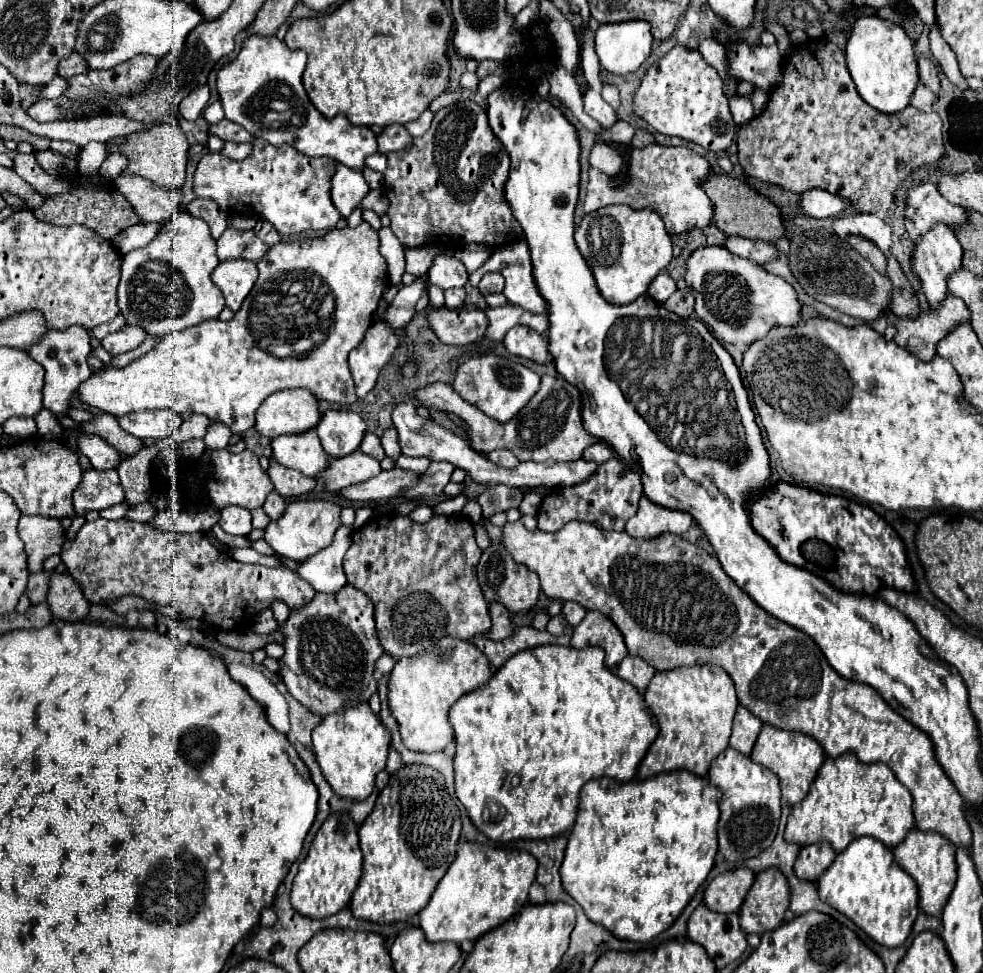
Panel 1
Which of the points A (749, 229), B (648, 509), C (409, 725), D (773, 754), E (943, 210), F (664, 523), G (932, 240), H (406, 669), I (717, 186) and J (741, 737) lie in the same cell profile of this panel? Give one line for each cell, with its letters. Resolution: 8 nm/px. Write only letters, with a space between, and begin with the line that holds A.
A I
B F
C H
D
E
G
J

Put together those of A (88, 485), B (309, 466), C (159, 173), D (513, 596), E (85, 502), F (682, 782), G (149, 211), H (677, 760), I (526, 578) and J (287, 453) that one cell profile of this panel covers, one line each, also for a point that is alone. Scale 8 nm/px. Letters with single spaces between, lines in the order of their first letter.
A E
B J
C
D I
F
G
H

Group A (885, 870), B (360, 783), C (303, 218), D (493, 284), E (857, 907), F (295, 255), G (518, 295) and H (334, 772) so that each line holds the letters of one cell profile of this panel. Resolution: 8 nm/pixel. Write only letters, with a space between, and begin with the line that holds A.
A E
B H
C
D
F
G

